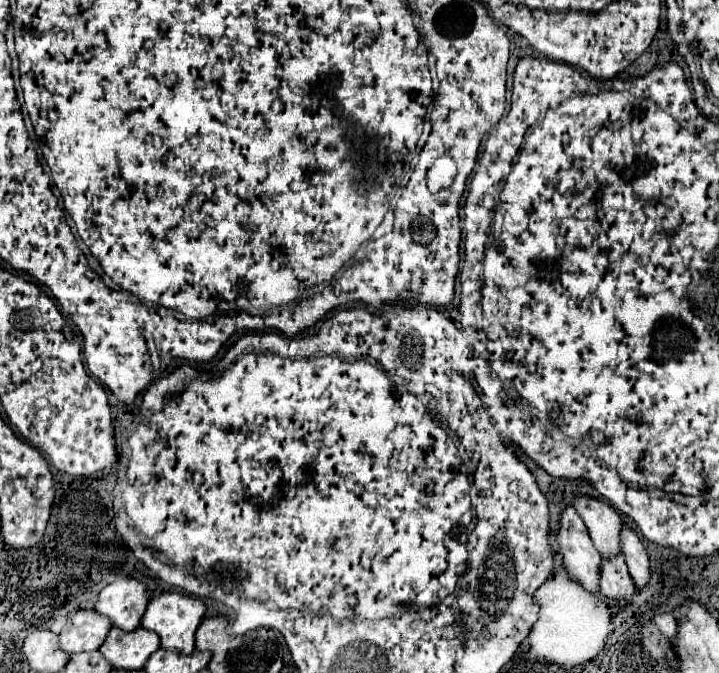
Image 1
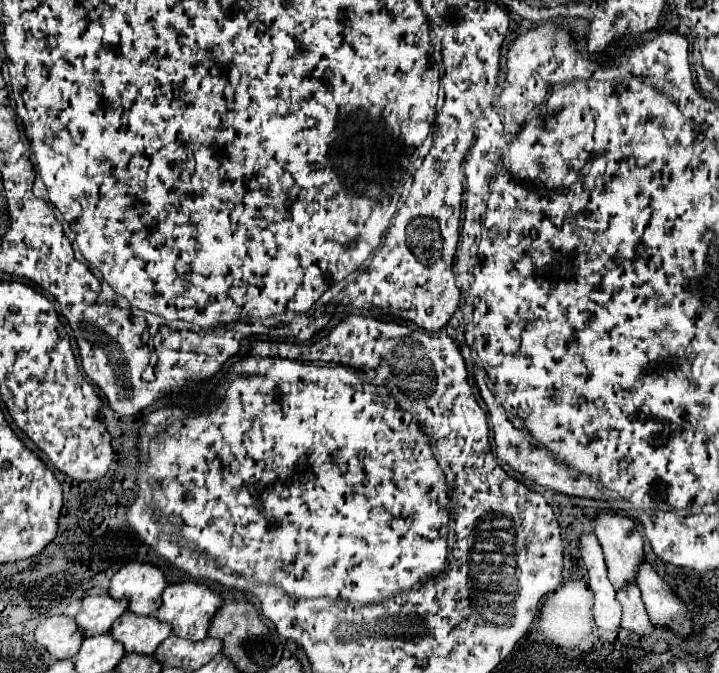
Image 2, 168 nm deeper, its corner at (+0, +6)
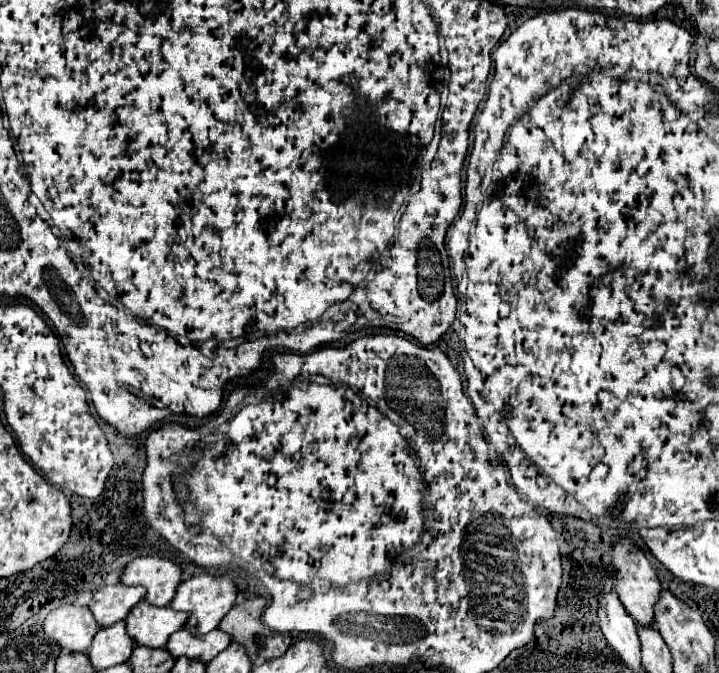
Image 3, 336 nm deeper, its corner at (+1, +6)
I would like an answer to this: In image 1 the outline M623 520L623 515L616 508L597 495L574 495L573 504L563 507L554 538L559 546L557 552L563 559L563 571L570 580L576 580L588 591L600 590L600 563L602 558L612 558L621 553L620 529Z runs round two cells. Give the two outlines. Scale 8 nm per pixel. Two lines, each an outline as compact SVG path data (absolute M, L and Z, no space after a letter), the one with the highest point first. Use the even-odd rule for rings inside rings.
M584 494L574 495L573 507L585 522L593 546L602 558L612 558L621 553L620 529L624 517L616 508L597 495Z
M573 504L564 506L560 512L559 529L554 538L563 559L563 571L570 580L576 580L588 591L600 590L602 556L593 546L589 530Z

